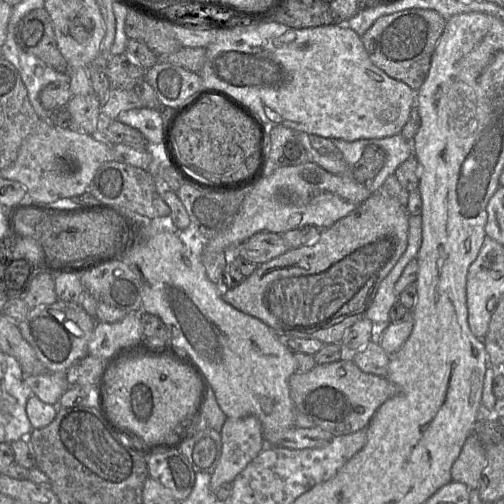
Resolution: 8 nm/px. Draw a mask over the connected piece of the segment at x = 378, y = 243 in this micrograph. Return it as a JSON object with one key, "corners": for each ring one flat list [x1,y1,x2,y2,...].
{"corners":[[380,191,373,193,369,199,367,199,358,208,348,214,345,218,337,221,330,227,323,229,319,237,311,244,306,244,296,249,289,249,286,253,266,263,258,265,257,269,250,276,246,277,245,280,237,287,231,289,222,289,221,297,225,302,237,310,253,316,265,323,282,339,306,338,319,340,323,344,340,343,347,331,358,320,365,317,366,312,372,303,381,282,389,274,389,272,393,269,400,257,405,252,408,240,408,220,409,214,407,209,403,207,397,200,383,195]]}

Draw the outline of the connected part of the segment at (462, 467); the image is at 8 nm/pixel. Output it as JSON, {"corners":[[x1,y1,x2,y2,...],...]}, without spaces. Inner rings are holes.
{"corners":[[470,434,451,469,452,481,464,483,469,489,478,489,483,469,487,464,484,446]]}

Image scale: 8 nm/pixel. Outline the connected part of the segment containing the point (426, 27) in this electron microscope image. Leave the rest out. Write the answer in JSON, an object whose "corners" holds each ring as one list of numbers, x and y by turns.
{"corners":[[408,9,381,16,361,39,374,65,418,91,429,73,433,52,446,23,443,16,435,10]]}

